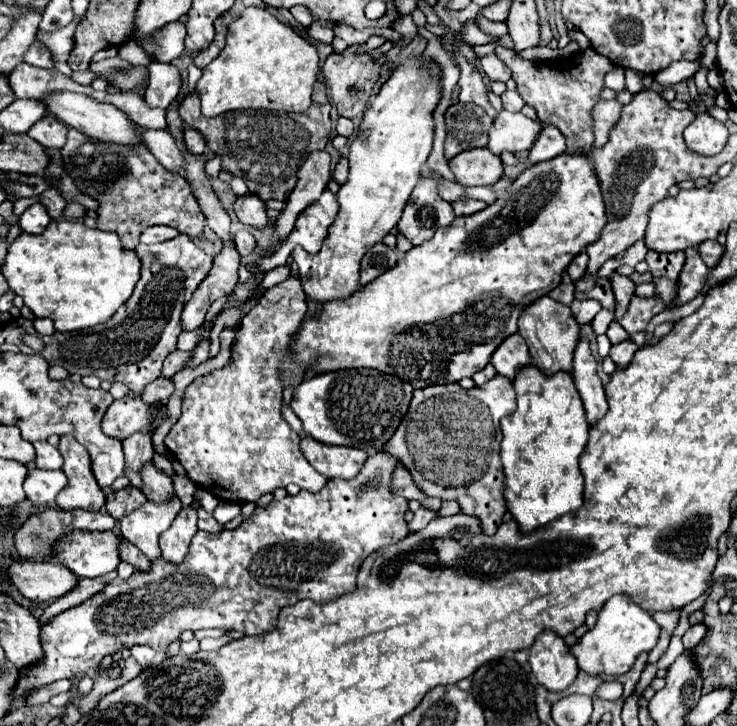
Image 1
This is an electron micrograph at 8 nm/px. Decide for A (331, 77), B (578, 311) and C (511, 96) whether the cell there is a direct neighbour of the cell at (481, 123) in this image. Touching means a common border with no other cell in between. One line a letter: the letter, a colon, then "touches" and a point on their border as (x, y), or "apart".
A: apart
B: apart
C: apart

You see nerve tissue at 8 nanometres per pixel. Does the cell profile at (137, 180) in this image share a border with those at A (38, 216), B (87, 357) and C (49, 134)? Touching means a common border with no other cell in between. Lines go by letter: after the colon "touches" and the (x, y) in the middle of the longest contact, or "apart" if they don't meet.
A: apart
B: touches (186, 234)
C: touches (66, 139)

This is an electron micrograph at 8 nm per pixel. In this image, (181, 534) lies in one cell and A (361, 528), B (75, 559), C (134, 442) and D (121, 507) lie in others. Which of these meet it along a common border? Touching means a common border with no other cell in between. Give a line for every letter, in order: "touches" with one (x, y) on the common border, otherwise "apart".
A: touches (185, 554)
B: apart
C: apart
D: apart

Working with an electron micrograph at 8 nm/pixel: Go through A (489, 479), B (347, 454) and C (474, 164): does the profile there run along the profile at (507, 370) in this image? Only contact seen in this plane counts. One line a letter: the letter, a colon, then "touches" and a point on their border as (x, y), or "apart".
A: touches (505, 376)
B: apart
C: apart

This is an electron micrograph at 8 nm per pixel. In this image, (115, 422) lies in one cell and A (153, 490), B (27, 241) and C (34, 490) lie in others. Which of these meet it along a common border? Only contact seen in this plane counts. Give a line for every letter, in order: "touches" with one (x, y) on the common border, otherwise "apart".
A: apart
B: apart
C: apart

